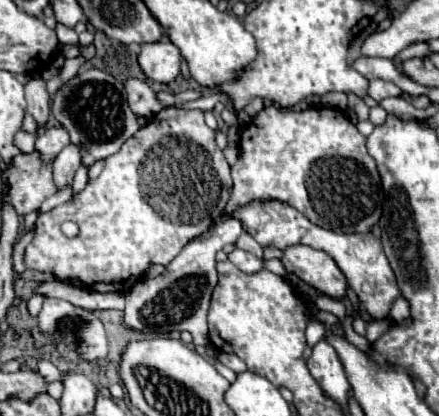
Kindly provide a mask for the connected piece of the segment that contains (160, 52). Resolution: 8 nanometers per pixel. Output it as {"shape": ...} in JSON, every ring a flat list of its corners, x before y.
{"shape":[[168,39,144,43,138,55,144,75,158,83,170,83,180,75,180,51]]}

